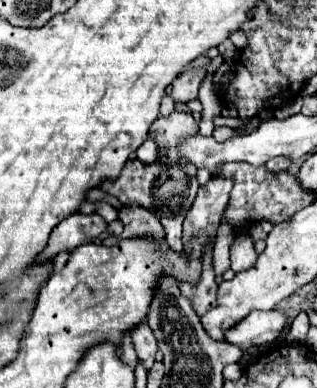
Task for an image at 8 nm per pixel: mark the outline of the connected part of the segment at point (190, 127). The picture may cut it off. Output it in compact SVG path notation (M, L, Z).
M182 112L160 116L150 126L150 136L158 142L158 146L164 146L164 148L174 148L178 142L176 138L184 134L194 134L194 132L198 132L198 124L194 122L192 116L184 116Z

